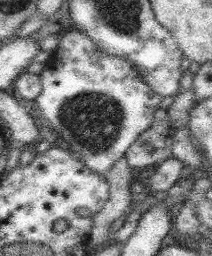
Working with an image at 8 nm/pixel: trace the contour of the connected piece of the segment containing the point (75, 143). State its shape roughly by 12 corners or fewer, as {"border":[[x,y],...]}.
{"border":[[69,26],[30,106],[106,177],[163,97]]}

